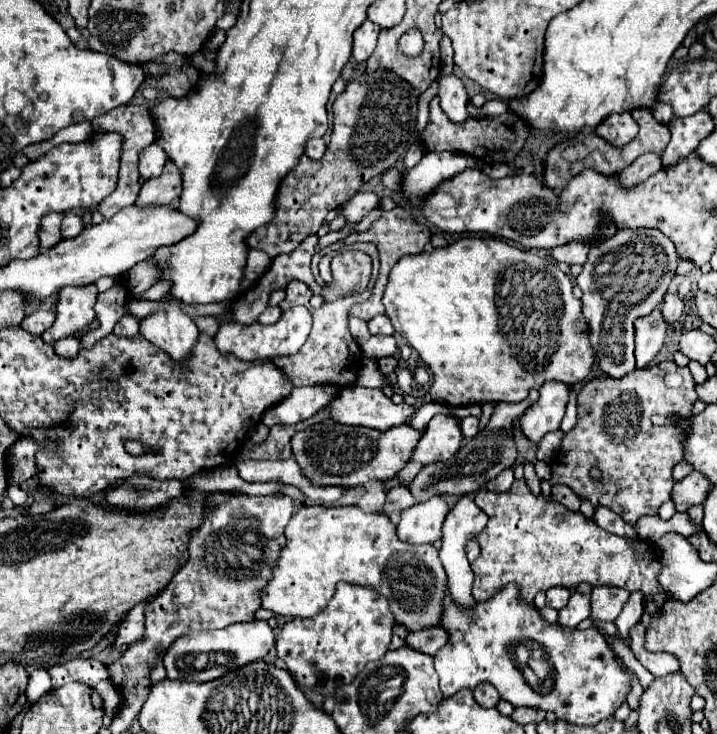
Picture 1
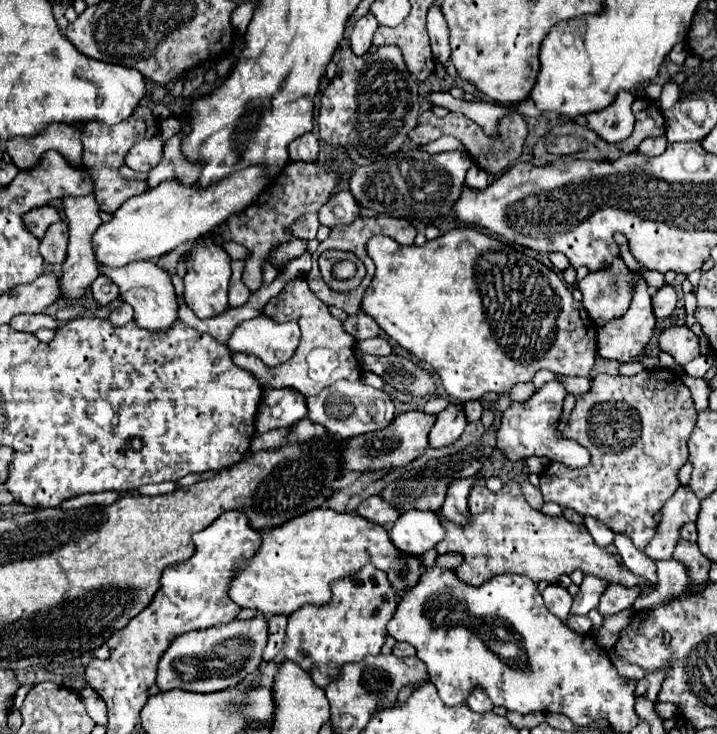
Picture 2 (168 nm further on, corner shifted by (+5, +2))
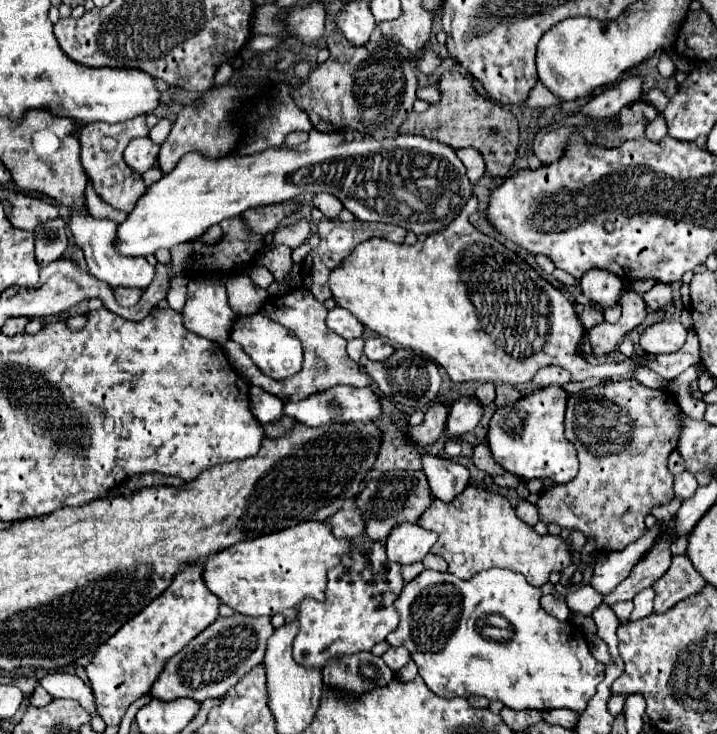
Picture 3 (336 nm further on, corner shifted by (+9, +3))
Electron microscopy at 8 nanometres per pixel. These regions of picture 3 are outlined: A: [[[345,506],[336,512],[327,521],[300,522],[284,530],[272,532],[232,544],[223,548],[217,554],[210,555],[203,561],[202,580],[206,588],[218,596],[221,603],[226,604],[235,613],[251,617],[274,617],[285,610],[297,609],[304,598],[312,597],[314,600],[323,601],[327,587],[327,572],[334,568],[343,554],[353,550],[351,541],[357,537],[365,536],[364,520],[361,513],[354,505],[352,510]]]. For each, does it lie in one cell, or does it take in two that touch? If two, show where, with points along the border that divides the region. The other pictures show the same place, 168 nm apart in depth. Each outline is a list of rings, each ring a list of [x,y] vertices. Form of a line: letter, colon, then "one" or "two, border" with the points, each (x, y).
A: two, border (327, 521), (327, 525), (336, 537), (350, 541)

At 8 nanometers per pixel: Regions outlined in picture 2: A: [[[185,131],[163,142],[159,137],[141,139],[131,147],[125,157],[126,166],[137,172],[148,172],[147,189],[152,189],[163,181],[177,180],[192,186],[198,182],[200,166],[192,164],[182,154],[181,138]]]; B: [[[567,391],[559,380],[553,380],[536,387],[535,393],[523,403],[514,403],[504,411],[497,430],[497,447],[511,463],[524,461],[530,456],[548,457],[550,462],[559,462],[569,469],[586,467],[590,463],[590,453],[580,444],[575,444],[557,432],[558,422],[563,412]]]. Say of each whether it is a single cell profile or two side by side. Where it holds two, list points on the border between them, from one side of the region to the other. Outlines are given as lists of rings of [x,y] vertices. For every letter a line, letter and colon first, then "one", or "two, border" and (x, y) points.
A: two, border (164, 142), (161, 158), (149, 172)
B: one

